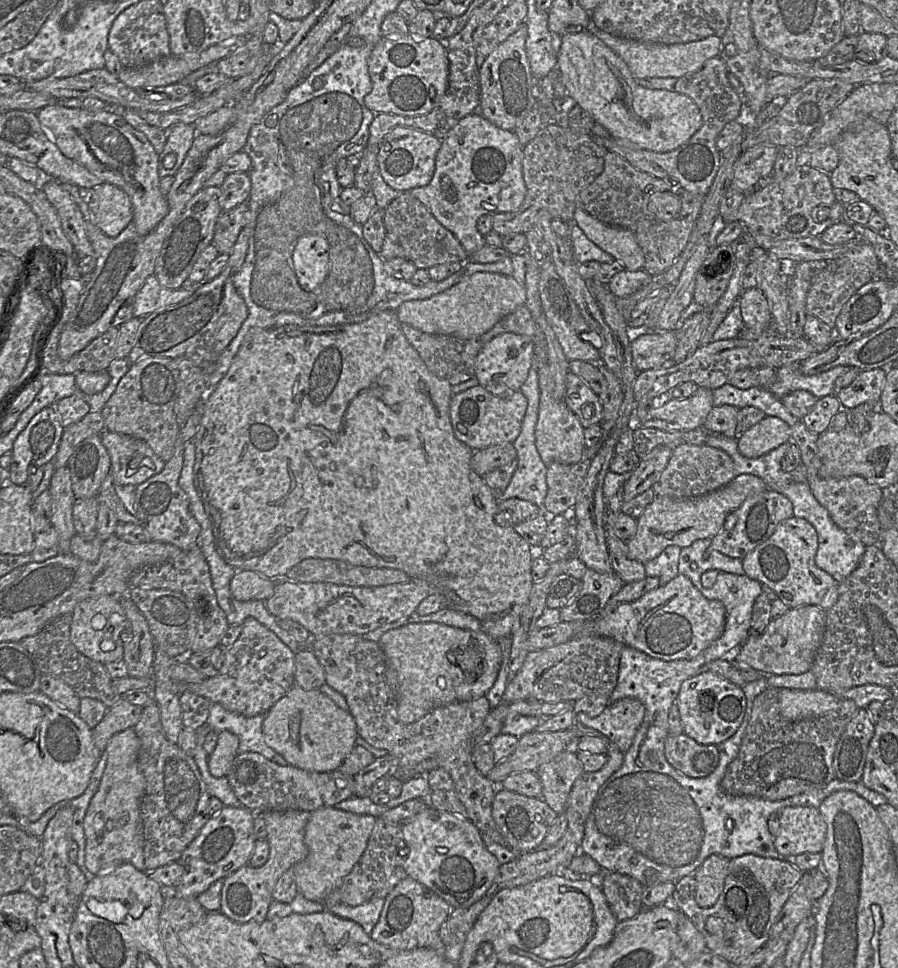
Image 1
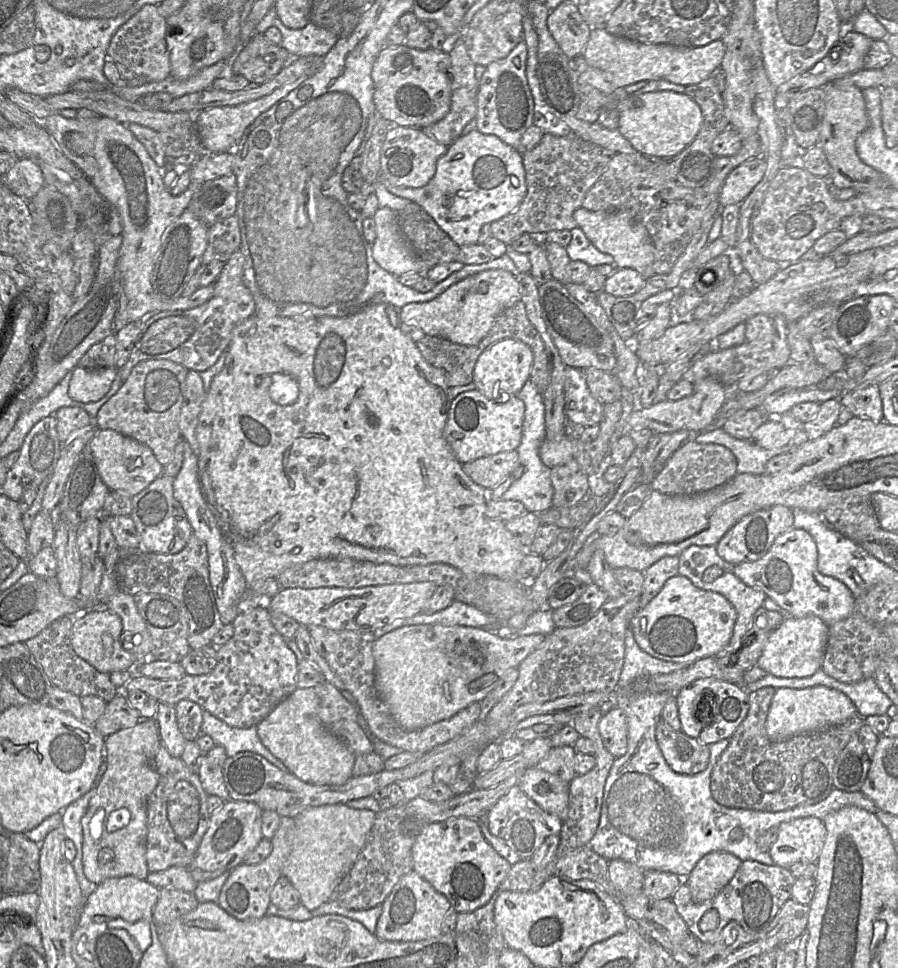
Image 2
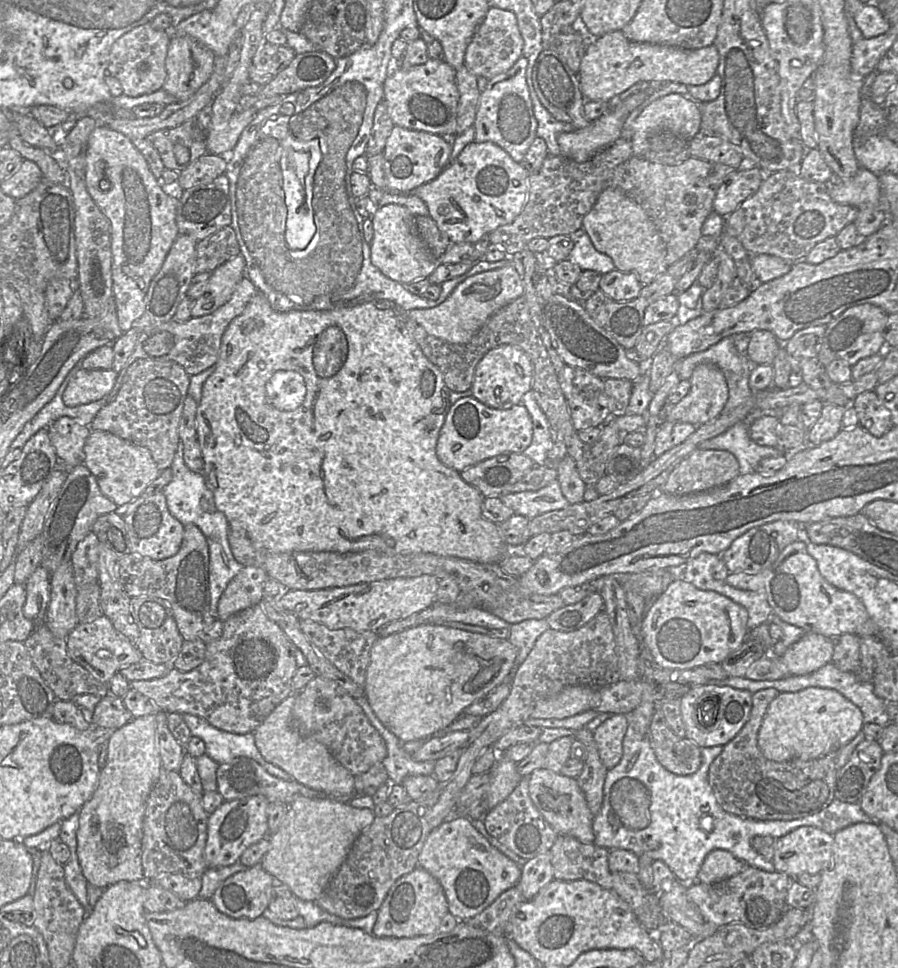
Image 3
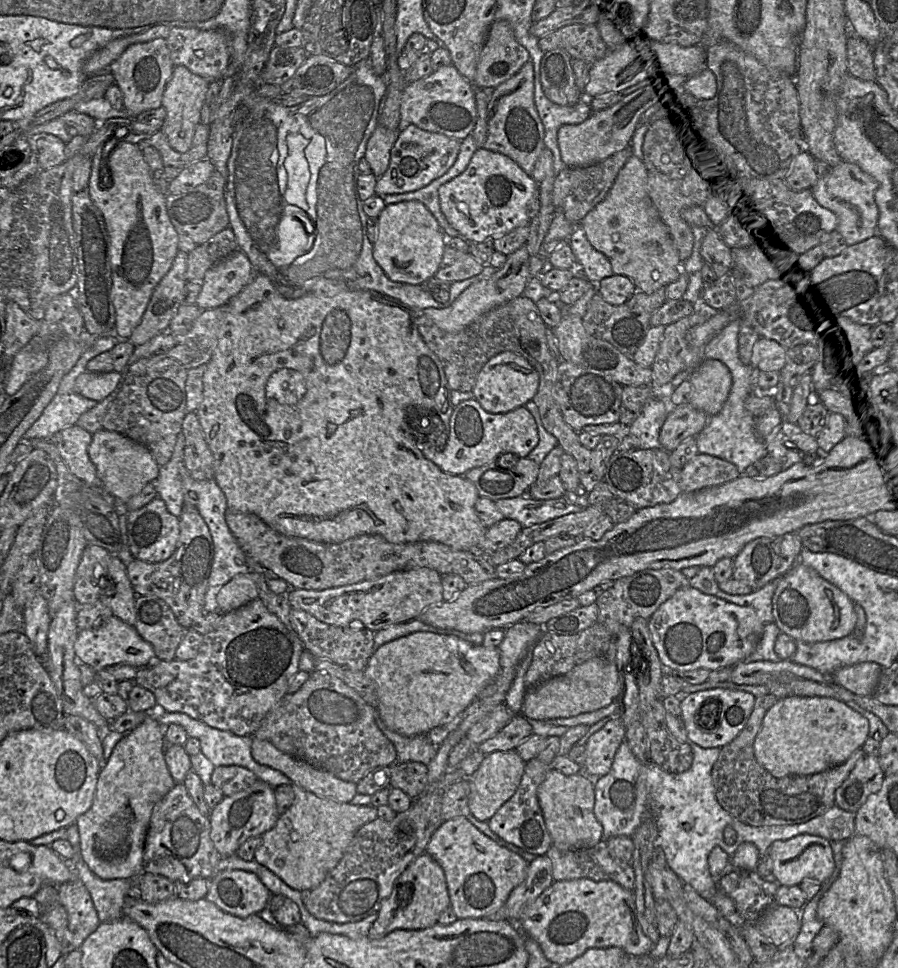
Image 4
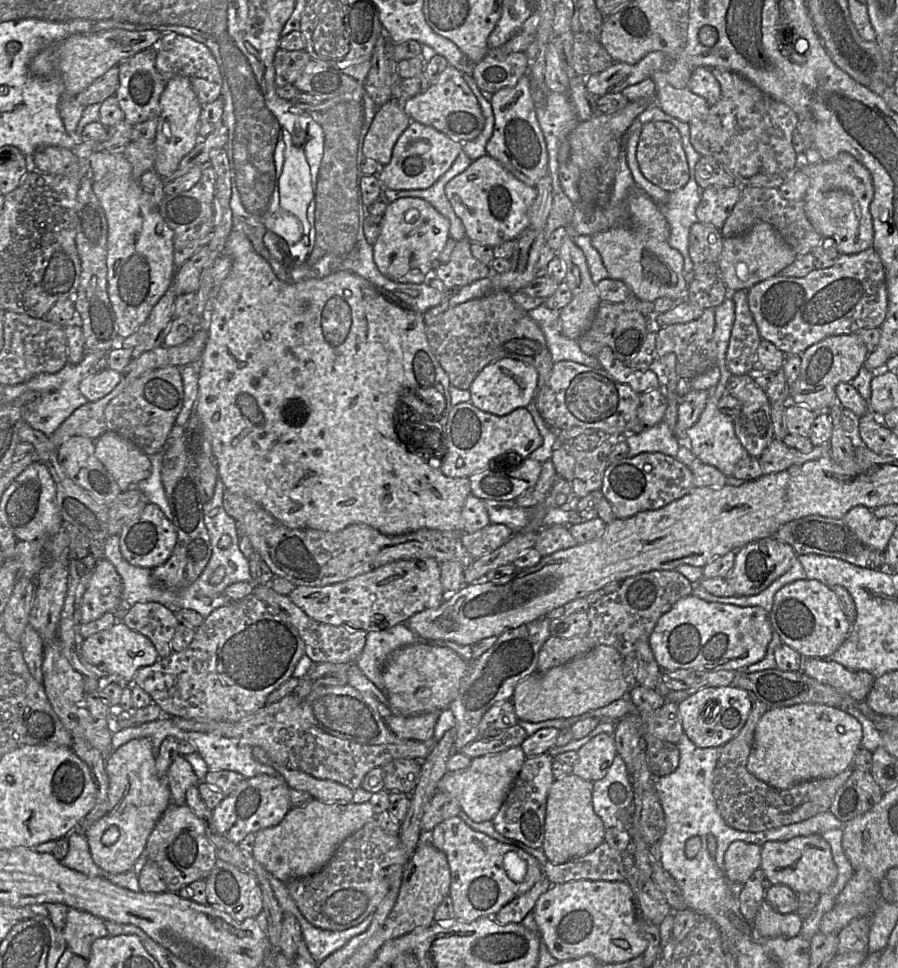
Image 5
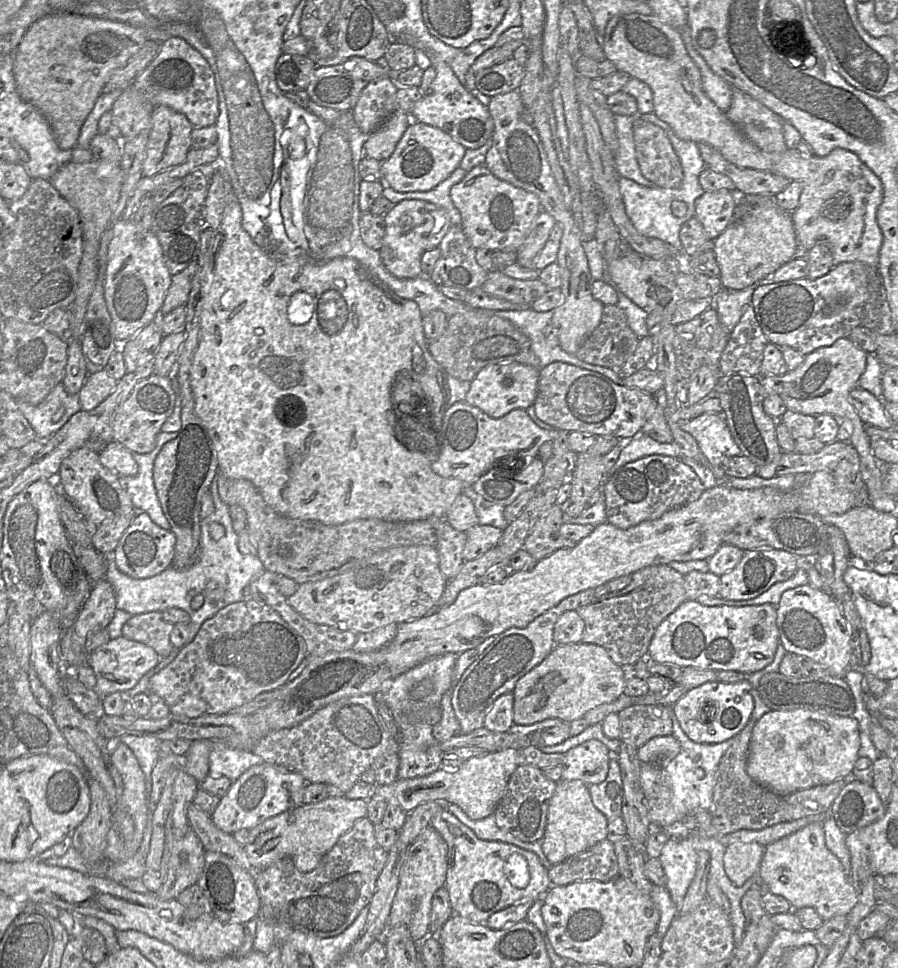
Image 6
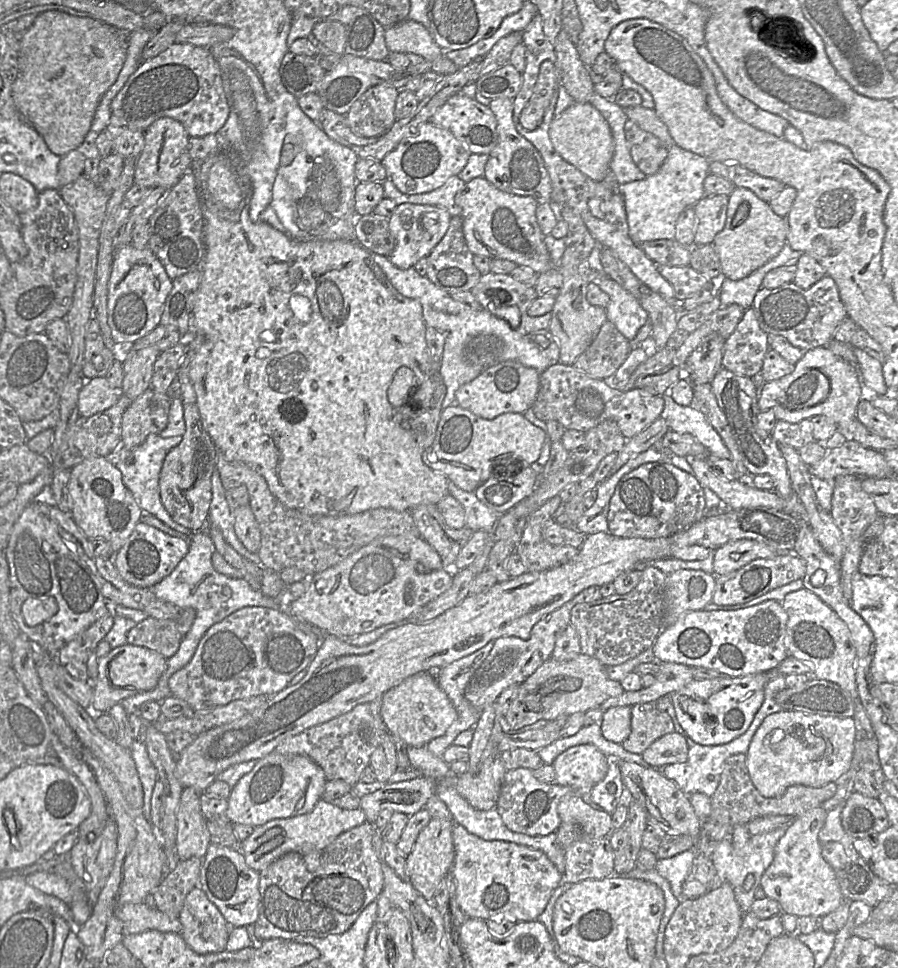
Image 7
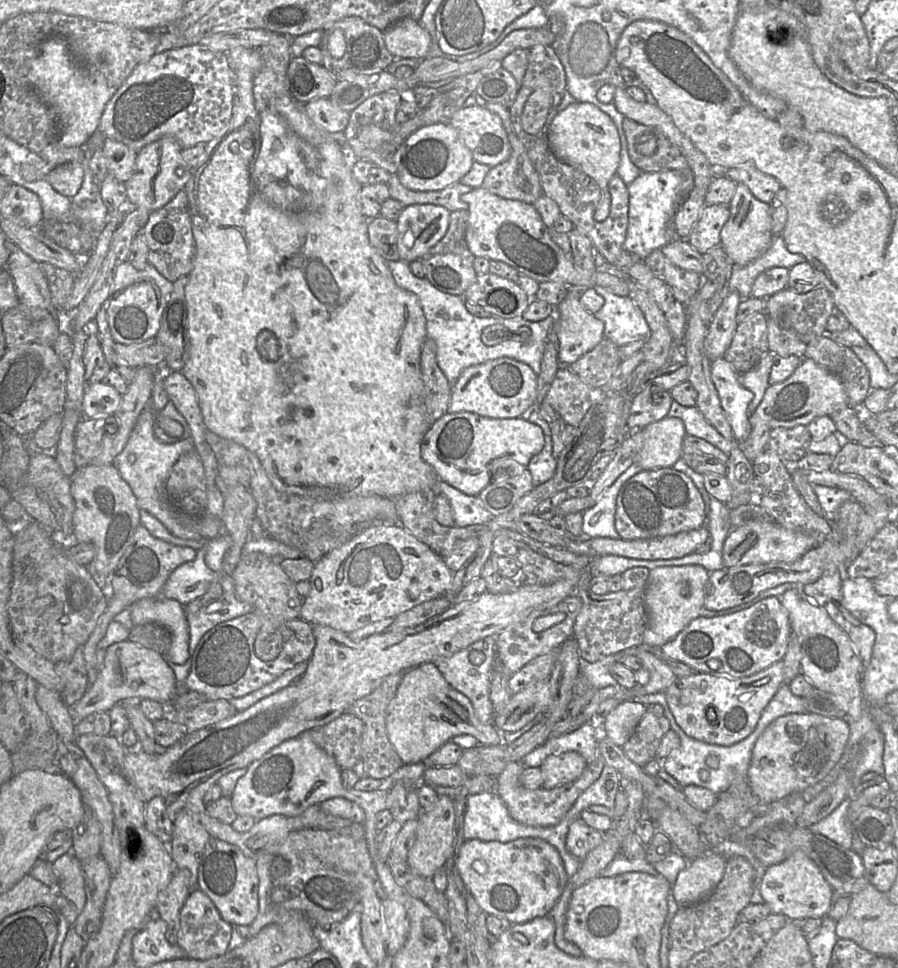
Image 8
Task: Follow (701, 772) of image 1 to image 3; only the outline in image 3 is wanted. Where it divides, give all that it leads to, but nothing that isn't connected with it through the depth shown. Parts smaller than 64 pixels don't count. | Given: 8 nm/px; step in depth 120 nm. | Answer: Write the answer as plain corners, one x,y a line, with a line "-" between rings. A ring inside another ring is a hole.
659,708
651,718
648,737
657,761
669,772
691,775
701,766
701,748
688,738
675,735

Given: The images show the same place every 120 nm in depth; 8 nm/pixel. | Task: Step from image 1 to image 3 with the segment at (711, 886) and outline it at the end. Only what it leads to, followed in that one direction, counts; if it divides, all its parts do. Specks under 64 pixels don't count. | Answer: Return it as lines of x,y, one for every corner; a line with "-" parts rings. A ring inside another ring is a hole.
714,849
705,857
696,881
716,883
740,873
746,866
746,863
734,857
730,851

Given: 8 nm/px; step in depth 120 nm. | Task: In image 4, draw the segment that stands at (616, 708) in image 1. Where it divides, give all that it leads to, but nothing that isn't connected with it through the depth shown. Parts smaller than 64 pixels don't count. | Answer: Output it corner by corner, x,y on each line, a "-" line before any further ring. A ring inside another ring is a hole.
619,717
608,721
592,734
585,744
585,762
582,772
591,778
606,775
612,766
621,743
626,738
626,727

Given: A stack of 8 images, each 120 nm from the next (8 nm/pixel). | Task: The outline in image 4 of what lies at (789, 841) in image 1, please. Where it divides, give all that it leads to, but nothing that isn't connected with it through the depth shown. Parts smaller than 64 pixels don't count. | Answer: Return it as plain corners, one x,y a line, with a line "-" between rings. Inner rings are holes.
800,834
788,840
774,841
769,847
768,856
772,861
772,872
779,886
800,885
806,880
825,882
835,868
830,841
819,836

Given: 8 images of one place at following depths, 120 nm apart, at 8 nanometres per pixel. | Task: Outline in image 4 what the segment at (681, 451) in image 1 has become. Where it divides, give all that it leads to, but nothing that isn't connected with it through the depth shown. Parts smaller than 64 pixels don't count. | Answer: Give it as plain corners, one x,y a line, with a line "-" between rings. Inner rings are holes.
697,453
681,469
680,488
682,492
691,492
732,481
739,475
731,462

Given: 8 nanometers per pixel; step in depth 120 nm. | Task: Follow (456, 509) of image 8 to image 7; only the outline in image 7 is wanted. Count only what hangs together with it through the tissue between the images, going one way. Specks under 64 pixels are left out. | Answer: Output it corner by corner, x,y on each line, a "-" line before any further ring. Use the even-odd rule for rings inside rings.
451,481
448,483
448,492
463,506
467,528
493,531
500,515
483,504
475,492
464,491

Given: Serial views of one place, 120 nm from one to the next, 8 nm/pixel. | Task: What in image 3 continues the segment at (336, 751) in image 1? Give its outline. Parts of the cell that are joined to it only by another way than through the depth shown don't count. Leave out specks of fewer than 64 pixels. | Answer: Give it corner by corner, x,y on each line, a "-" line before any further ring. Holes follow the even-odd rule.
296,693
285,698
260,724
254,733
255,744
263,758
289,773
297,782
317,791
323,792
327,797
348,803
355,793
355,776
343,767
322,743
302,736
294,727
292,721
292,708
295,703

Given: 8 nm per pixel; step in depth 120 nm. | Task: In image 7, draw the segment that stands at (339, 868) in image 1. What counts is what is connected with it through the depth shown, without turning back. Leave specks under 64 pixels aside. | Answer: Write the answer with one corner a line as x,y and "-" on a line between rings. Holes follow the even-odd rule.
320,799
309,813
290,818
273,819
262,826
255,827
253,833
241,841
238,850
243,853
246,864
257,872
289,852
300,853
307,870
314,872
320,866
324,849
340,834
365,823
366,819
360,807
348,810

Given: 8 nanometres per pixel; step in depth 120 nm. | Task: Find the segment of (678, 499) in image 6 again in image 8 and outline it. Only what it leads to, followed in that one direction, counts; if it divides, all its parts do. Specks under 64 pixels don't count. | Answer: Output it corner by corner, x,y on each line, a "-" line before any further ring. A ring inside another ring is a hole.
673,467
642,470
621,487
615,528
622,540
654,539
706,526
706,505
694,482

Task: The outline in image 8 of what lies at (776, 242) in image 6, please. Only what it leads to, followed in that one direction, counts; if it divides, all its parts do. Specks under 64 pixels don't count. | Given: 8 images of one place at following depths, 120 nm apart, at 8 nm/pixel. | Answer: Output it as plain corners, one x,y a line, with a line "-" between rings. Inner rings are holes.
737,183
729,210
729,219
720,232
720,246
734,265
744,266
760,257
771,246
775,236
772,230
771,208
769,204
755,198
745,184

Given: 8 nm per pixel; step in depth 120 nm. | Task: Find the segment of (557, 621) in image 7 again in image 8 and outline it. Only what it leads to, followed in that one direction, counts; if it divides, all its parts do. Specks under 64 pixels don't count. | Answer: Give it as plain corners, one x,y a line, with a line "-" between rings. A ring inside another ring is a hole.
571,595
554,606
531,612
524,620
509,625
494,636
496,657
506,669
506,675
512,676
532,659
545,655
552,650
558,650
566,639
573,637
574,624
581,610
581,605
579,597
-
556,613
565,613
566,617
561,623
552,626
541,633
533,632
532,624
537,618

